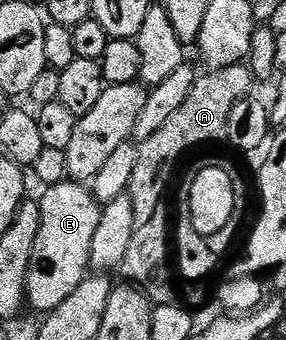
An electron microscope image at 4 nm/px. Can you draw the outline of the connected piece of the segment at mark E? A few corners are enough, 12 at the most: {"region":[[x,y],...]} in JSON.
{"region":[[45,187],[25,298],[48,313],[90,274],[102,204]]}

